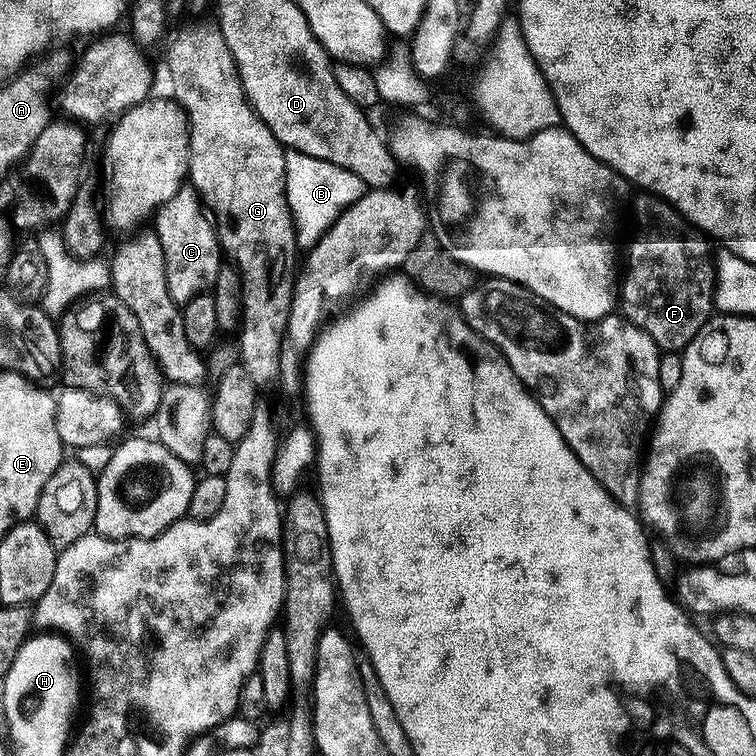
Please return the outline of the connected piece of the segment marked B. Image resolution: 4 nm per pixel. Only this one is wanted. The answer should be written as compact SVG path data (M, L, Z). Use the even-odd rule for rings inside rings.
M288 150L284 153L284 193L288 196L292 222L296 226L297 249L311 250L328 233L328 227L365 191L366 185L358 174L342 166L301 152Z

